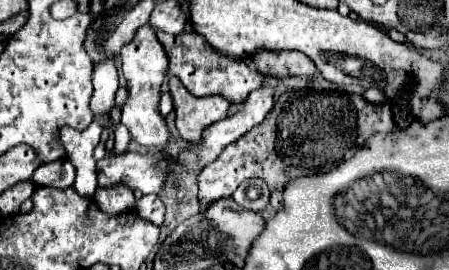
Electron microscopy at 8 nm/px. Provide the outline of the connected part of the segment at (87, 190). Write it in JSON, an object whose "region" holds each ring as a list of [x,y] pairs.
{"region":[[[94,115],[92,123],[84,131],[74,131],[64,127],[60,131],[62,145],[68,153],[68,159],[76,167],[76,181],[74,189],[82,197],[94,197],[96,191],[96,161],[94,161],[94,147],[100,143],[102,133],[112,133],[114,123],[104,115]]]}

